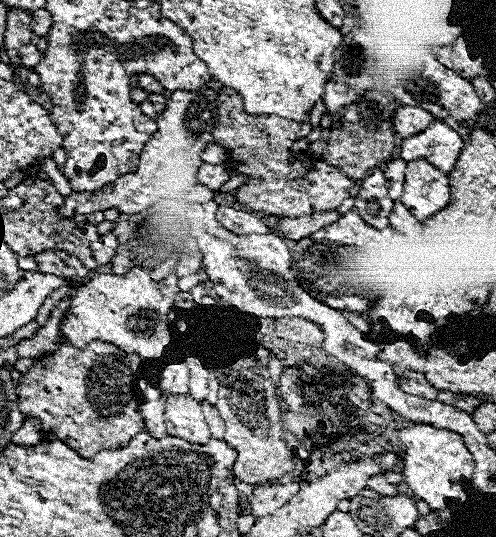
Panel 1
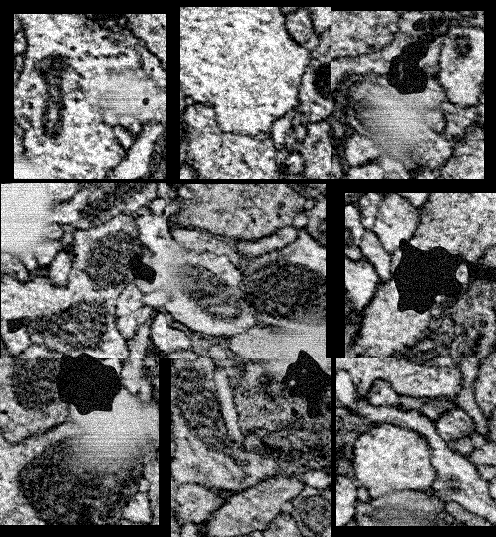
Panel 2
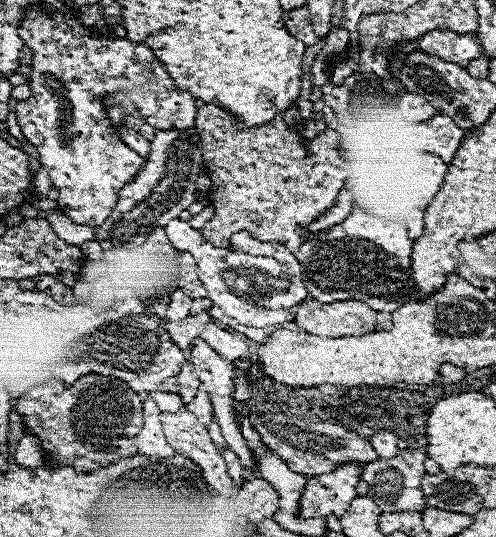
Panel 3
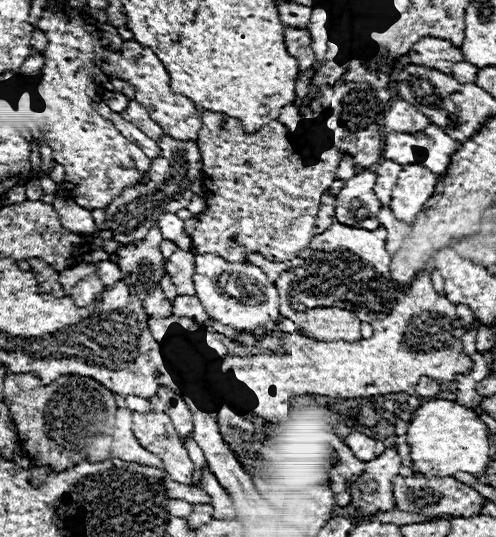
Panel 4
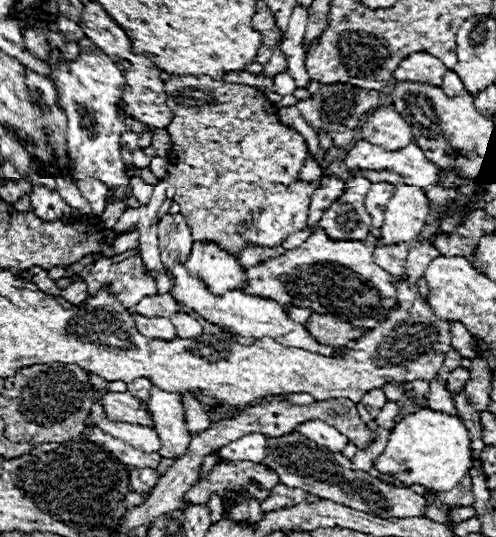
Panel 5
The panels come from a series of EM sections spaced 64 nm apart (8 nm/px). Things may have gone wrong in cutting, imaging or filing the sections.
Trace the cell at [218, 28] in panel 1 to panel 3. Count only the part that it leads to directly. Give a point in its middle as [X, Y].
[222, 34]

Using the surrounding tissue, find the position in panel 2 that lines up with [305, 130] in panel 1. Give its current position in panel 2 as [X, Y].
[278, 151]

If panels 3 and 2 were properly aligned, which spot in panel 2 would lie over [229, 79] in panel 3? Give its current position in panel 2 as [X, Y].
[222, 78]

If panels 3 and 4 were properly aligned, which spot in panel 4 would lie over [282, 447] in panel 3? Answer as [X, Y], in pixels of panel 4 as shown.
[253, 478]

